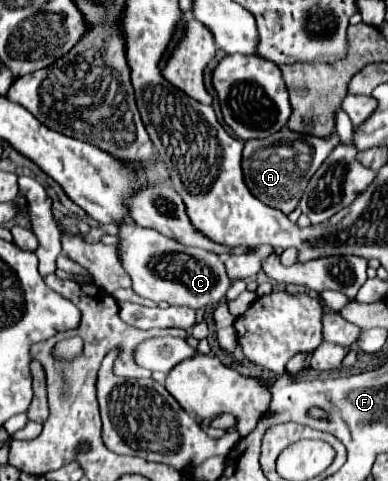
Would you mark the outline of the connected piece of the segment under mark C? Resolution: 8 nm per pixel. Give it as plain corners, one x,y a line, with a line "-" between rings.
124,223
118,227
118,239
120,241
116,249
126,273
132,277
134,291
156,303
168,301
170,305
186,305
192,309
200,309
222,301
232,283
226,275
224,263
218,259
216,253
186,247
178,241
160,235
154,229

